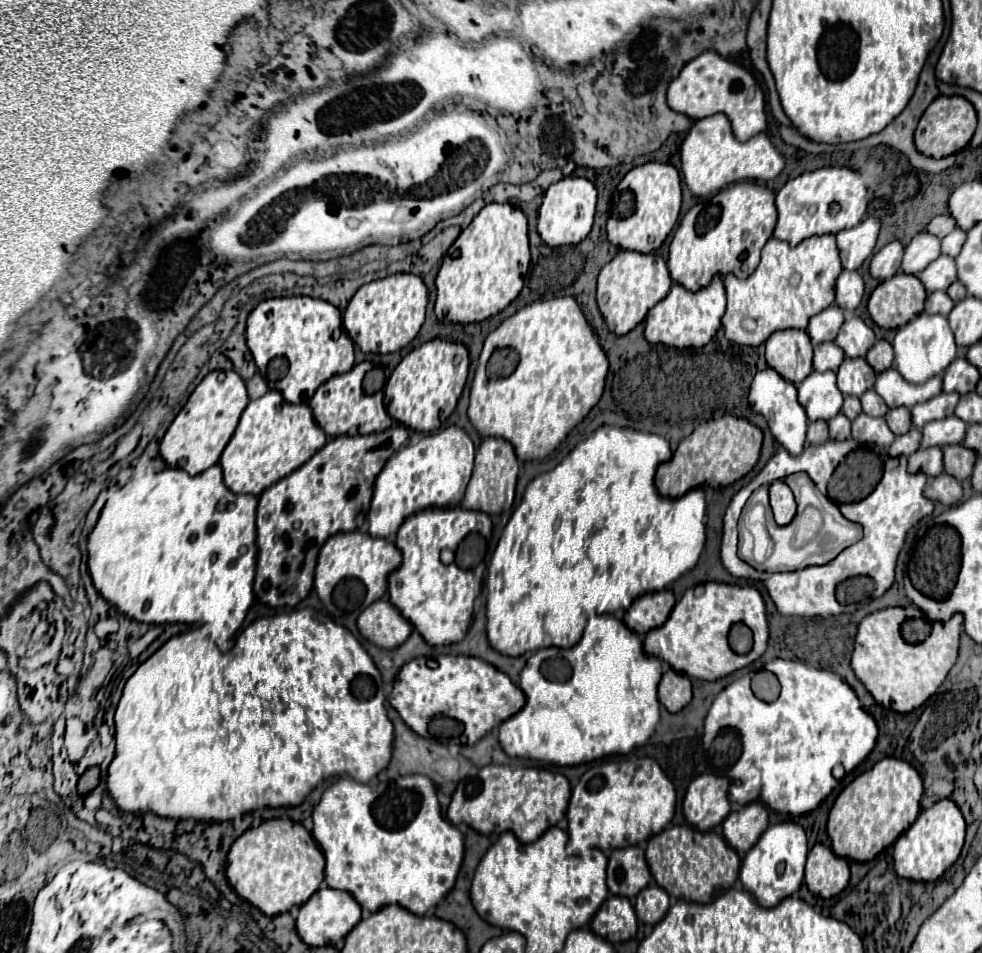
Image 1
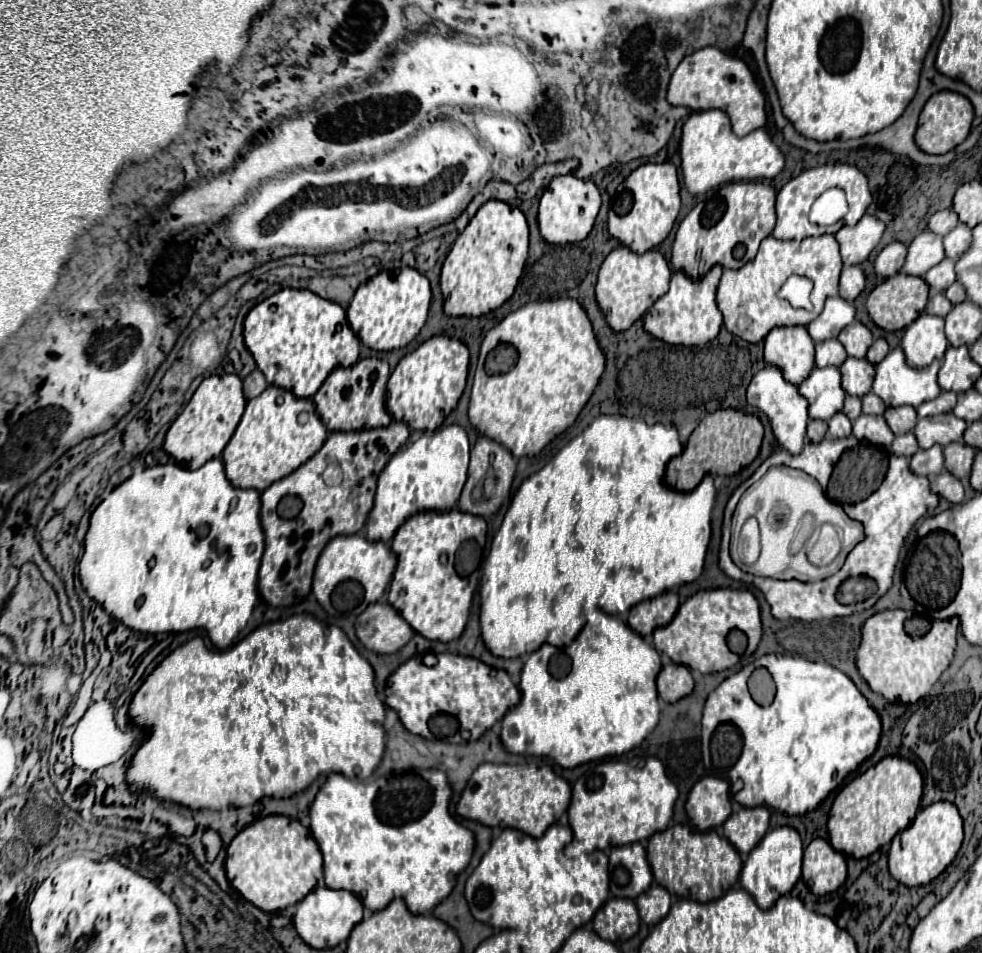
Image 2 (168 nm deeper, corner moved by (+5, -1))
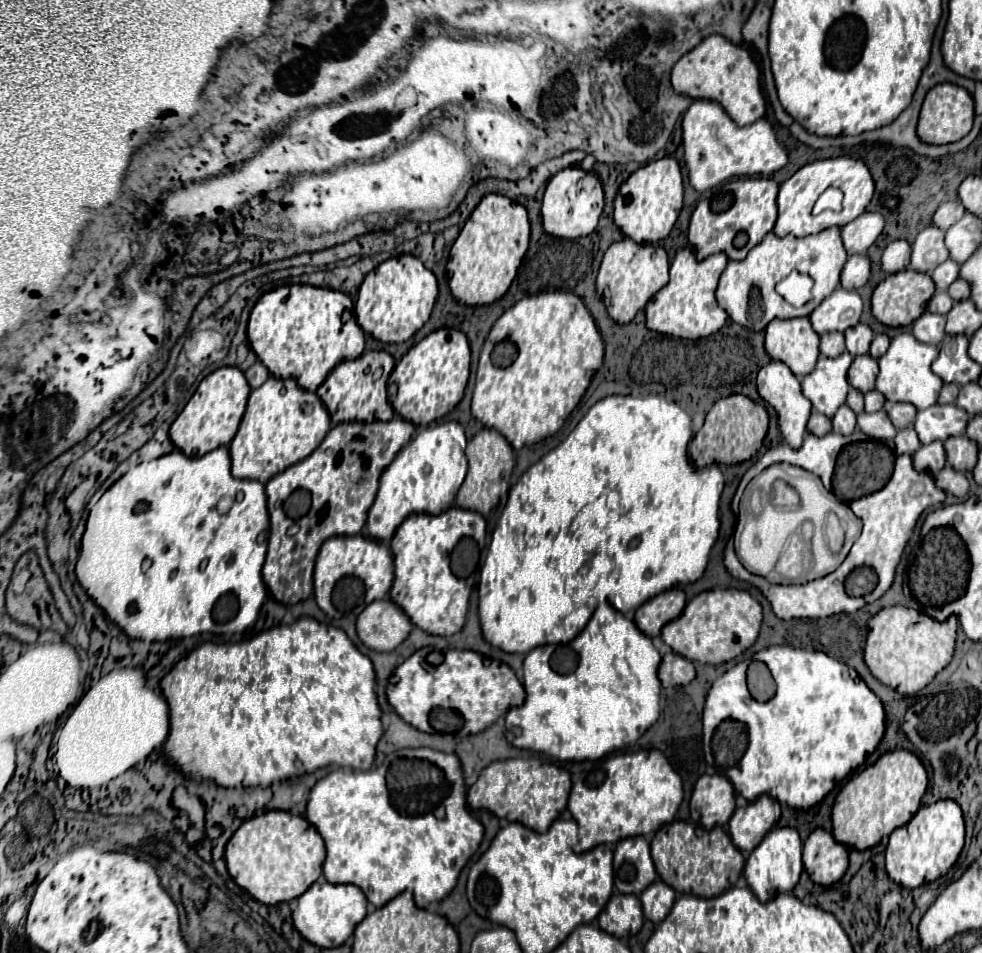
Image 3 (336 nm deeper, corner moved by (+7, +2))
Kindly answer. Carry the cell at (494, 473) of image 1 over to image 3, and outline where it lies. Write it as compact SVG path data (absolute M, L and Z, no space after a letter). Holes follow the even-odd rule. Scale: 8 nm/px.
M484 428L468 442L466 458L468 458L468 474L460 492L456 494L454 504L464 510L476 510L480 514L488 514L500 502L500 496L510 486L510 476L514 468L512 446L506 442L506 438L500 432Z

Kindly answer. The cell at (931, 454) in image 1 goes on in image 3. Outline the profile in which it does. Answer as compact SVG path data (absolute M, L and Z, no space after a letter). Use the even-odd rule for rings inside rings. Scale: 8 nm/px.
M940 440L928 444L928 446L922 446L916 454L912 454L914 458L914 466L916 470L928 470L932 474L940 472L946 464L946 454L944 454L944 446Z

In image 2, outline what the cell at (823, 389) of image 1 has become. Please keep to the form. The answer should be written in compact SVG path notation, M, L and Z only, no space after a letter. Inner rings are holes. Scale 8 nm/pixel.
M814 367L810 377L798 387L800 395L808 399L810 419L828 421L844 405L844 389L840 385L840 367Z

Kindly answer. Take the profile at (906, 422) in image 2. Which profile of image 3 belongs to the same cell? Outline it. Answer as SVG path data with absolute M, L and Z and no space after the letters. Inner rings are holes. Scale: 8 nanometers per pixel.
M886 402L884 410L888 412L888 418L896 426L896 430L912 426L916 418L916 408L912 404L896 404L896 402Z

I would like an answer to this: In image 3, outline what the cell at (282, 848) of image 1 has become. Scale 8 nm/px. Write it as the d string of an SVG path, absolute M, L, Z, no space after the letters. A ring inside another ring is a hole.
M268 810L242 822L226 844L226 866L232 880L262 904L280 904L302 896L322 874L324 840L302 816Z

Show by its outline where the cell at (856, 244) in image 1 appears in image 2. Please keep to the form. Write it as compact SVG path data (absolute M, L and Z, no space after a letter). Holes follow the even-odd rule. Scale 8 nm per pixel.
M864 215L854 227L844 225L836 233L844 265L862 263L872 253L872 249L878 245L884 229L886 225L872 215Z

